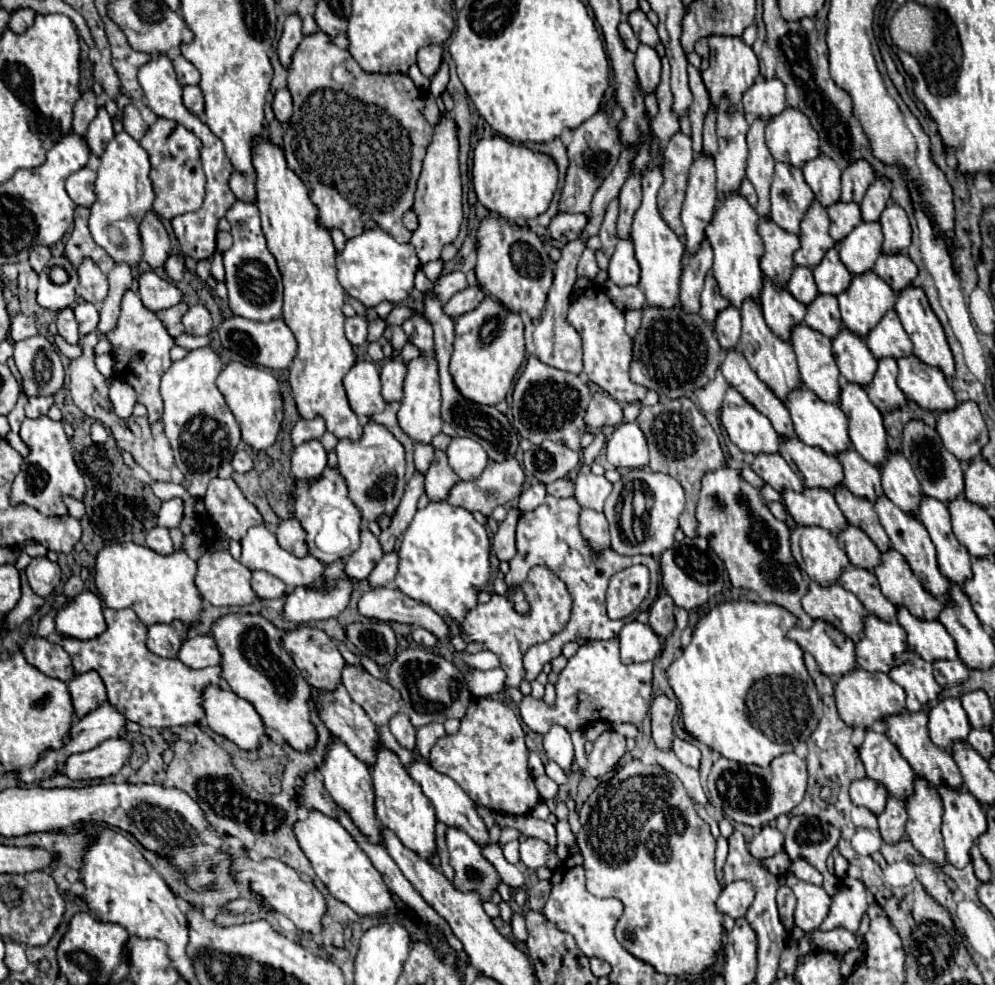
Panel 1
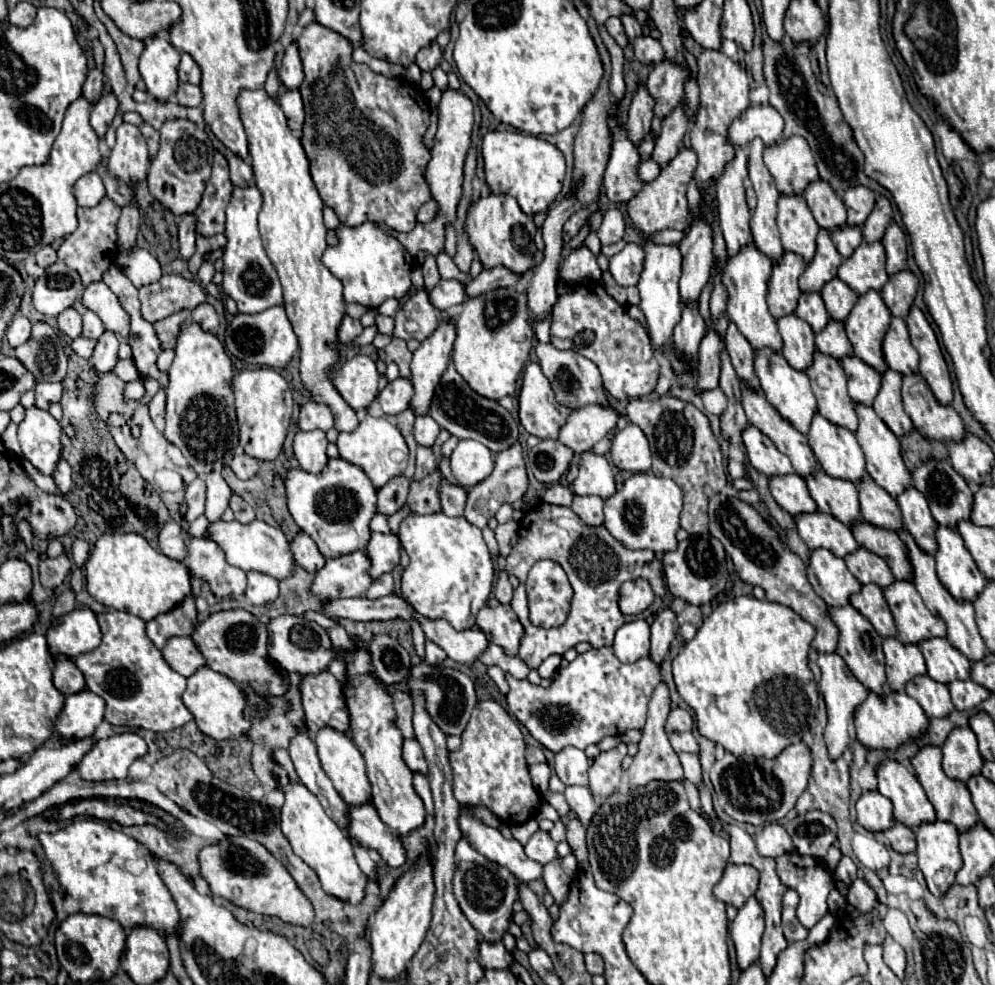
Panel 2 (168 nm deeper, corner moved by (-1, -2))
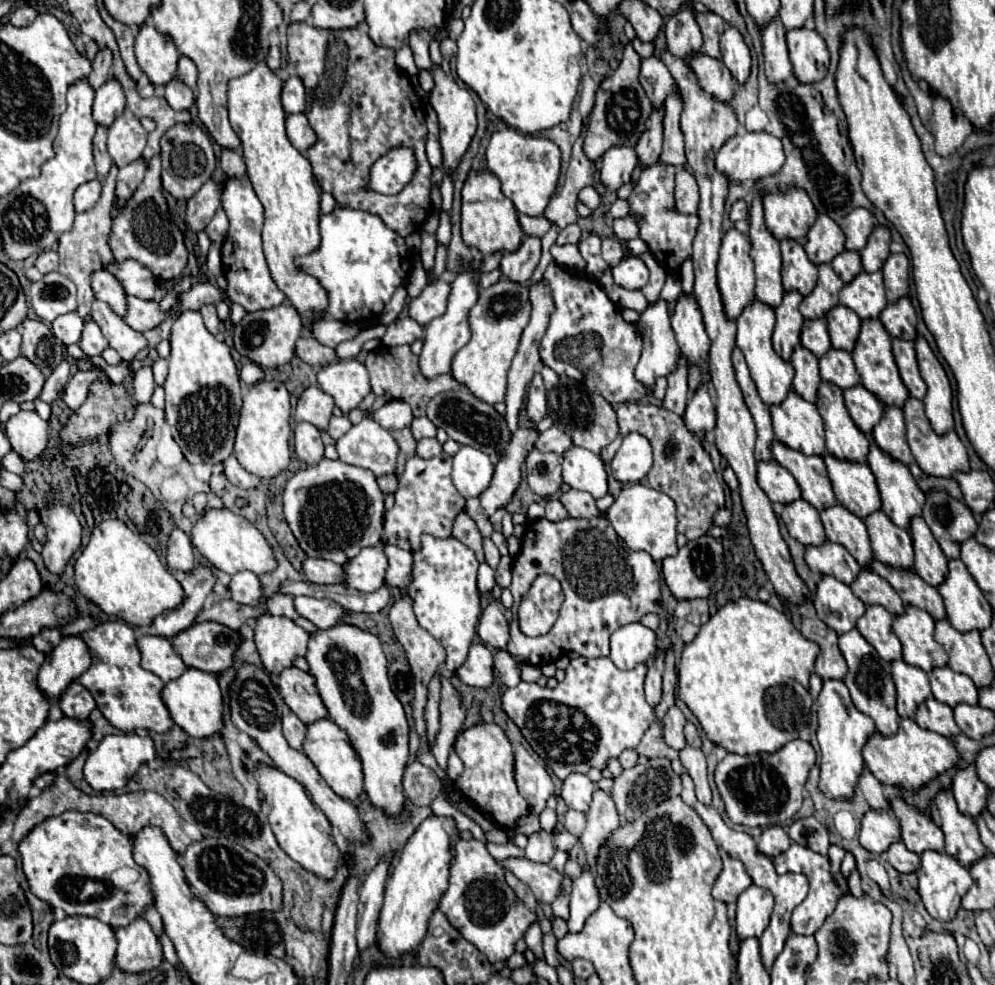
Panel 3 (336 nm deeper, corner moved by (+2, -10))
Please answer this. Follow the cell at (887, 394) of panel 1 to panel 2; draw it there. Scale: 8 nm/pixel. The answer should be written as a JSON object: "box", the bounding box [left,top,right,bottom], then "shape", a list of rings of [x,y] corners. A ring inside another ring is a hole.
{"box":[873,368,913,438],"shape":[[[887,368],[883,372],[883,384],[881,384],[881,390],[873,402],[873,410],[877,412],[877,416],[889,426],[889,430],[897,438],[901,438],[903,434],[907,434],[913,428],[911,418],[903,410],[901,374],[899,372],[893,372],[891,368]]]}

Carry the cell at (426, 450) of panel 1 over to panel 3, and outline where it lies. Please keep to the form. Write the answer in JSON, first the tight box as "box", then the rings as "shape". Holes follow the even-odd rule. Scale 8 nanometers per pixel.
{"box":[410,416,436,440],"shape":[[[426,416],[414,418],[410,430],[412,430],[412,436],[414,436],[416,440],[422,440],[422,438],[434,438],[434,436],[436,436],[436,426],[434,426]]]}

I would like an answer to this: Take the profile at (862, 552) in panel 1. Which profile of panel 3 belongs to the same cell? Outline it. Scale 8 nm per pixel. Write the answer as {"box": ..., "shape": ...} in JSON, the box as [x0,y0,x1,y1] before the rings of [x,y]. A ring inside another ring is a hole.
{"box":[850,570,904,616],"shape":[[[862,570],[850,588],[852,588],[852,592],[854,592],[866,606],[880,604],[880,606],[884,606],[884,608],[886,608],[890,614],[894,614],[894,616],[900,616],[900,614],[904,612],[904,604],[902,604],[900,596],[898,596],[898,594],[894,592],[894,588],[892,588],[886,580],[882,580],[876,572]]]}

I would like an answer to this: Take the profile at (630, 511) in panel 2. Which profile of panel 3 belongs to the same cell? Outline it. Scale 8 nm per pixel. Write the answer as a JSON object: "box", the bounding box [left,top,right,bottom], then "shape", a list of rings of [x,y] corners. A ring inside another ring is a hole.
{"box":[606,484,678,562],"shape":[[[632,484],[624,486],[610,510],[606,512],[608,520],[612,522],[616,534],[632,548],[632,550],[644,550],[648,552],[654,562],[660,562],[668,556],[676,556],[678,546],[676,543],[677,536],[677,517],[676,506],[670,496],[664,492],[658,492],[650,486],[644,484]]]}

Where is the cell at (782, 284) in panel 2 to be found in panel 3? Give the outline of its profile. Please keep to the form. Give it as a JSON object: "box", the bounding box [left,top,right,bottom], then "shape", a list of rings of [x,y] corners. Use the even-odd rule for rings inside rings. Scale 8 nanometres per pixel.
{"box":[774,292,804,362],"shape":[[[786,292],[782,304],[776,308],[776,328],[774,328],[774,350],[782,360],[790,362],[794,348],[800,346],[800,332],[804,318],[798,312],[802,296],[798,292]]]}

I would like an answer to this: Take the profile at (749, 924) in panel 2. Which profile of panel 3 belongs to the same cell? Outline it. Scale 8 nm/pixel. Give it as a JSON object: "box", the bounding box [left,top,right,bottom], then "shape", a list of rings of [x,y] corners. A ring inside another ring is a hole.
{"box":[736,884,774,940],"shape":[[[752,884],[746,892],[738,898],[736,910],[736,932],[738,938],[744,940],[748,936],[762,936],[764,928],[768,926],[770,914],[774,908],[774,896],[766,888],[758,888]]]}

